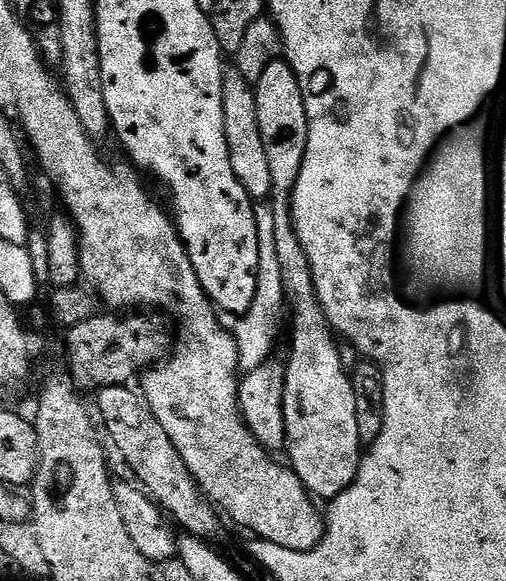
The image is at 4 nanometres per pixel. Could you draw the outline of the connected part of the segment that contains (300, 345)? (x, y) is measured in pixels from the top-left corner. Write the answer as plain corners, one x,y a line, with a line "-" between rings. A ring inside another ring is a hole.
281,57
272,59
267,69
263,69
263,77
256,79
253,92
255,113
259,116
259,133
263,137
263,149
271,169
271,206
275,213
279,270
283,273
283,289
291,315
293,311
293,340
289,343
289,359
284,360
284,450
289,451
288,466
293,468
310,496
332,501
357,480
363,444
359,437
359,420
355,418
353,380
347,367
345,371
341,364
338,340
329,326
324,307
317,300
307,253
303,253
299,233
293,224
293,190
307,153
307,105
303,101
299,77
295,77
295,69
291,69
291,65

